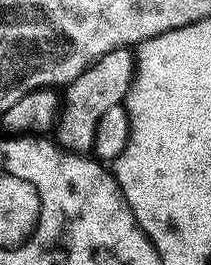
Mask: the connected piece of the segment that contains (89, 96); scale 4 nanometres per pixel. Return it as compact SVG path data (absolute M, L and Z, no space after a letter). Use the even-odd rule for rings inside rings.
M123 47L106 53L97 63L91 63L74 82L67 84L66 106L58 124L59 146L65 151L71 151L73 155L87 156L96 146L98 123L102 121L102 116L113 105L127 100L137 70L137 56L129 48Z

